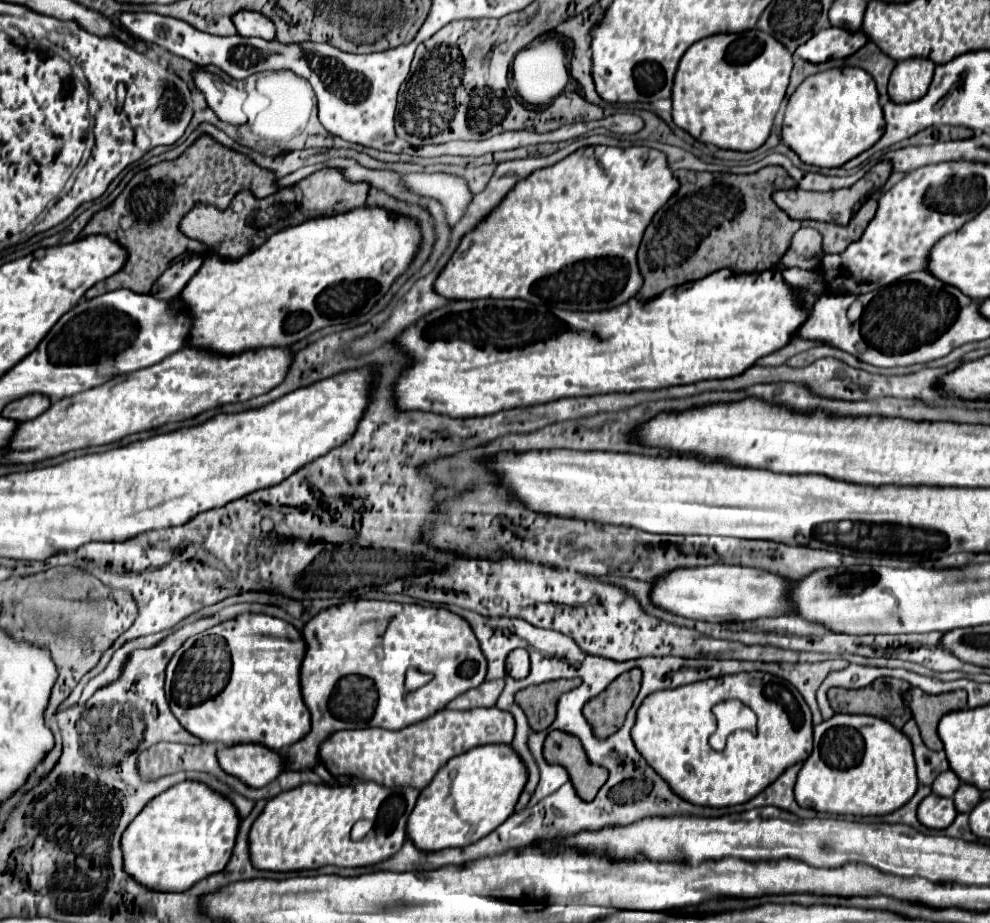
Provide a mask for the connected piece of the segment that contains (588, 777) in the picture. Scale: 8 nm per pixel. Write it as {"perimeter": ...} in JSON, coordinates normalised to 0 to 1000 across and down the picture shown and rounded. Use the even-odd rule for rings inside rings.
{"perimeter":[[[557,791],[548,806],[548,819],[553,828],[565,828],[573,834],[575,845],[587,867],[597,869],[613,845],[613,834],[595,828],[587,804],[577,795]]]}

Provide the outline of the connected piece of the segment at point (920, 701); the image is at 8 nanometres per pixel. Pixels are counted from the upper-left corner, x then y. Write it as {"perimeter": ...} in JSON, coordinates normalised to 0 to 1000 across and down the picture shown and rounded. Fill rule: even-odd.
{"perimeter":[[[918,745],[916,765],[922,771],[922,778],[930,791],[930,800],[934,808],[938,813],[953,813],[953,806],[946,797],[946,784],[957,771],[977,767],[977,750],[965,748],[965,750],[940,754],[928,745]]]}

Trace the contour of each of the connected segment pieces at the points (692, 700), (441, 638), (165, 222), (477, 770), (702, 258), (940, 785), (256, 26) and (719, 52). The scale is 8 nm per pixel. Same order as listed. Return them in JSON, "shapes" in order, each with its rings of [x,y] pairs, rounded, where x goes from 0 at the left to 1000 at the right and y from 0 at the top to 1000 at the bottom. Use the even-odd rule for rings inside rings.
{"shapes":[[[[748,728],[660,750],[643,769],[637,800],[643,815],[678,849],[686,865],[702,873],[732,875],[757,869],[797,830],[815,823],[821,813],[821,784],[817,765],[797,739],[775,728]],[[738,756],[753,761],[765,774],[767,791],[765,795],[742,792],[736,796],[732,813],[724,815],[714,806],[722,793],[718,767]]],[[[361,649],[334,657],[316,667],[304,683],[310,698],[308,713],[304,717],[304,752],[314,771],[314,793],[294,808],[286,819],[286,834],[306,836],[316,834],[322,828],[322,806],[340,791],[357,791],[383,787],[391,791],[405,791],[419,782],[429,780],[431,776],[449,767],[464,752],[482,745],[490,737],[492,715],[480,693],[480,687],[474,685],[472,672],[449,661],[449,659],[431,659],[423,654],[405,654],[384,650]],[[411,724],[421,724],[423,728],[437,728],[439,735],[435,741],[425,743],[419,750],[407,748],[407,730]]],[[[203,147],[201,152],[197,152],[195,158],[191,158],[179,173],[173,173],[173,176],[163,176],[159,180],[153,180],[146,184],[148,189],[148,195],[146,197],[144,193],[136,195],[130,206],[126,204],[126,208],[122,208],[118,212],[118,217],[108,223],[106,228],[100,228],[92,238],[90,243],[82,249],[82,254],[78,256],[78,260],[82,258],[88,258],[88,256],[94,256],[94,254],[104,254],[104,256],[110,256],[112,260],[118,260],[124,269],[128,269],[128,286],[112,301],[96,308],[92,314],[86,316],[86,323],[96,323],[96,321],[102,321],[106,316],[112,316],[112,314],[120,314],[120,312],[130,312],[132,316],[138,316],[138,319],[151,319],[153,316],[153,310],[157,308],[157,303],[175,286],[175,284],[181,284],[193,275],[205,275],[205,267],[197,260],[191,260],[187,256],[183,256],[179,251],[179,243],[181,238],[195,225],[197,219],[209,219],[209,221],[215,221],[219,225],[229,225],[231,219],[235,217],[235,212],[239,208],[245,208],[245,206],[252,206],[258,215],[268,215],[276,208],[280,208],[280,199],[278,199],[278,191],[272,186],[272,184],[266,184],[262,180],[258,180],[247,167],[239,167],[219,154],[215,154],[211,147]]],[[[490,806],[490,808],[482,808],[474,815],[468,815],[460,821],[456,821],[439,839],[435,849],[431,849],[425,856],[423,867],[421,867],[415,884],[411,886],[411,895],[409,895],[411,908],[425,923],[441,923],[447,919],[464,919],[464,917],[478,914],[478,912],[486,910],[488,906],[492,906],[494,901],[498,901],[504,893],[508,893],[518,882],[518,875],[522,871],[524,858],[528,856],[530,847],[532,847],[532,834],[530,834],[528,826],[524,823],[524,819],[514,808]]],[[[773,180],[763,189],[682,184],[680,191],[686,195],[686,206],[670,225],[666,225],[666,230],[662,230],[645,264],[643,286],[649,299],[649,312],[645,312],[641,321],[645,325],[656,325],[678,310],[708,303],[728,290],[753,297],[781,290],[795,273],[801,254],[809,245],[819,245],[829,254],[831,273],[847,275],[860,262],[868,260],[886,230],[886,217],[876,215],[874,223],[864,230],[864,236],[860,236],[856,245],[841,241],[799,238],[779,217],[779,208],[803,204],[801,193],[797,193],[789,180]]],[[[957,834],[957,836],[953,836],[953,839],[948,839],[948,841],[944,843],[944,849],[940,849],[940,856],[942,856],[942,860],[946,860],[946,862],[961,865],[961,862],[965,860],[965,856],[969,854],[969,849],[971,849],[971,845],[967,843],[967,839],[961,836],[961,834]]],[[[239,13],[235,26],[243,39],[260,39],[266,43],[278,43],[278,26],[262,13]]],[[[767,30],[748,37],[722,37],[710,41],[702,46],[686,67],[678,102],[680,132],[710,156],[746,165],[765,163],[779,143],[781,128],[789,115],[789,108],[797,91],[799,74],[801,59],[795,56],[795,52],[787,48],[779,37],[769,35]]]]}

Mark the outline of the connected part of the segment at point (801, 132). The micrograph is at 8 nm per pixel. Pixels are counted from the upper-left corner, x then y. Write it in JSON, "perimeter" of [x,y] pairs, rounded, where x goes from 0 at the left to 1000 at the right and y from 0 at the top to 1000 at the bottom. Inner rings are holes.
{"perimeter":[[[841,74],[813,85],[799,102],[789,139],[789,152],[813,178],[847,182],[878,163],[894,141],[884,89],[868,74]]]}

